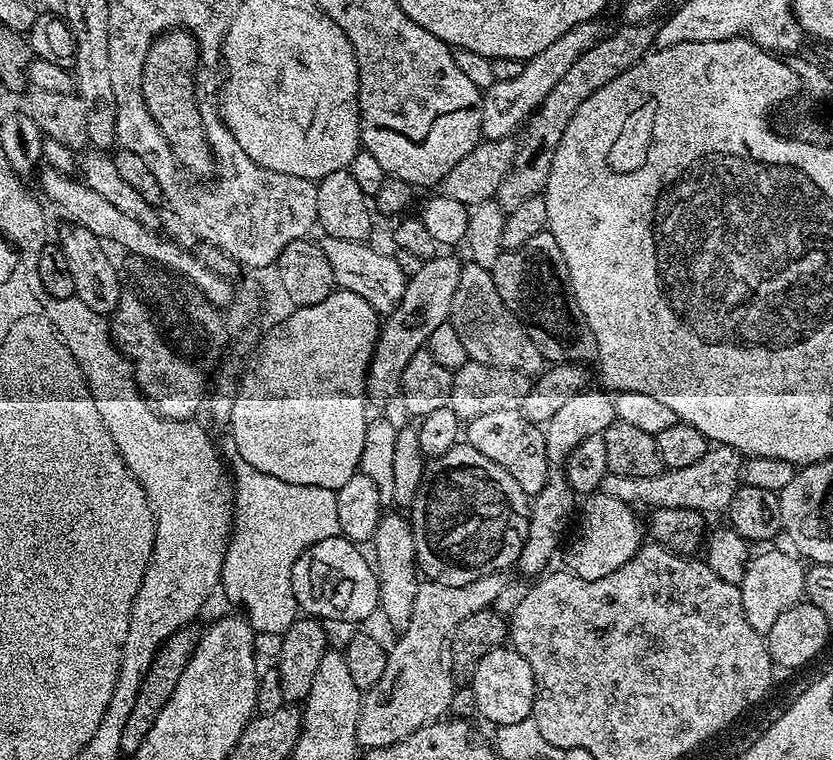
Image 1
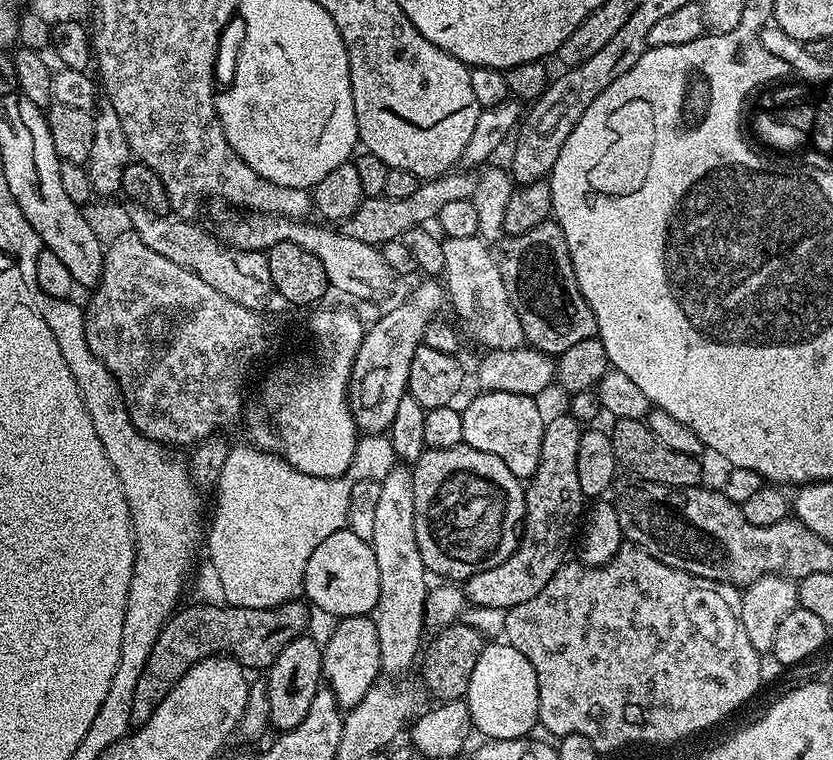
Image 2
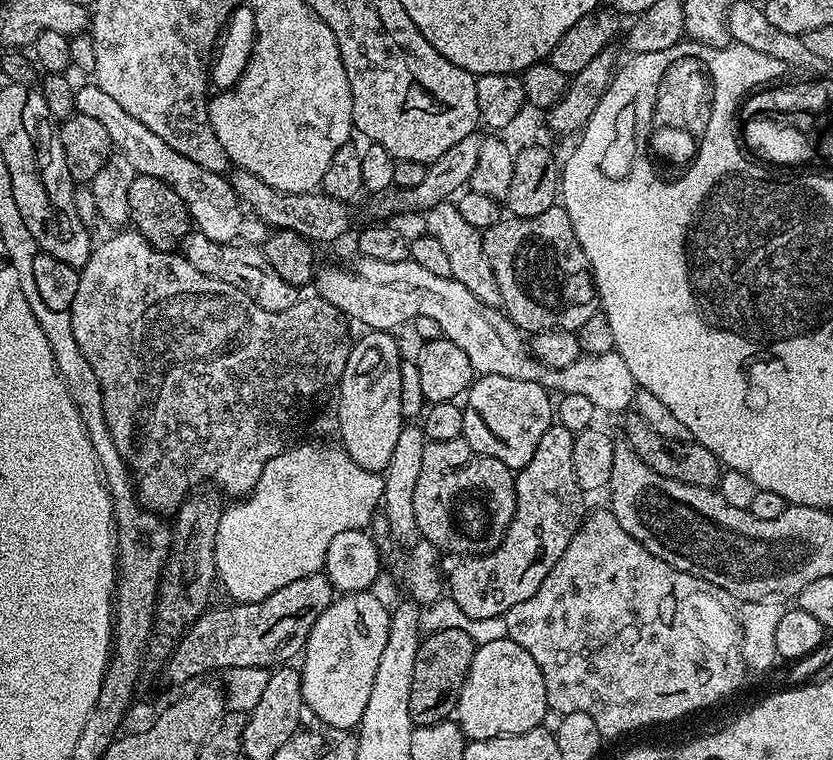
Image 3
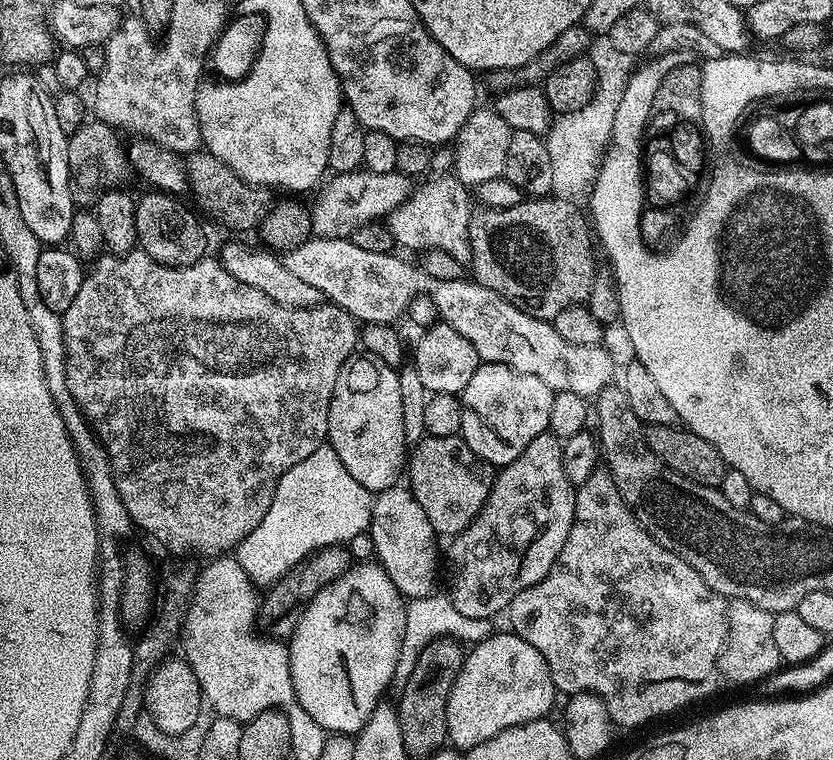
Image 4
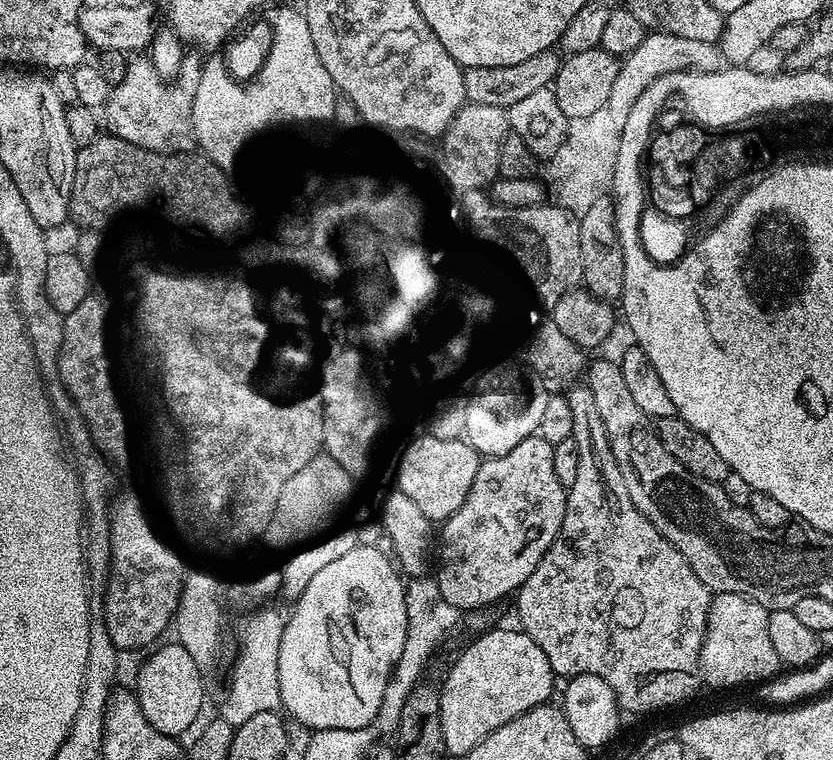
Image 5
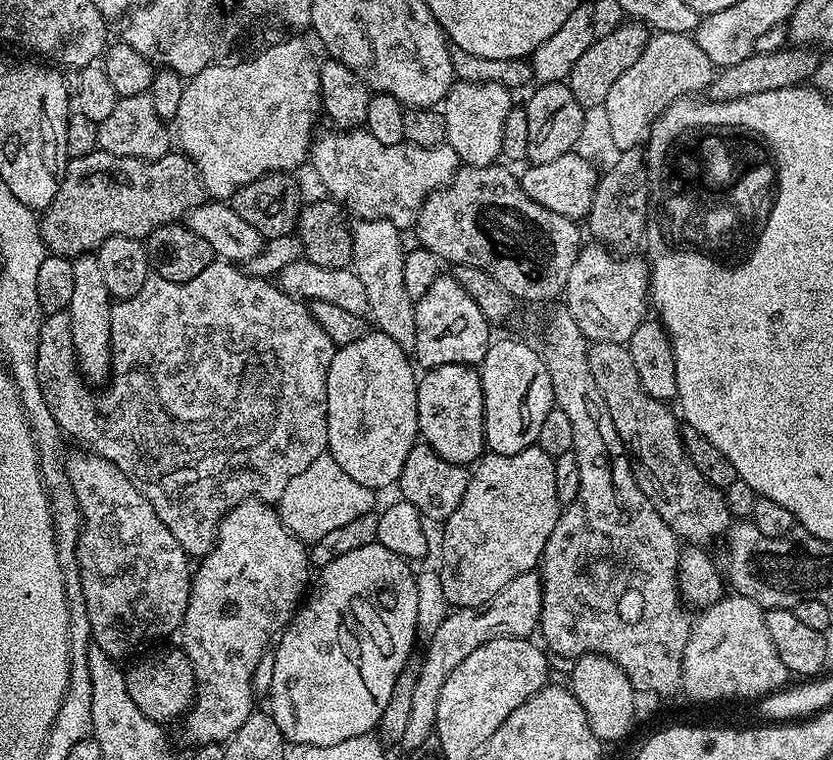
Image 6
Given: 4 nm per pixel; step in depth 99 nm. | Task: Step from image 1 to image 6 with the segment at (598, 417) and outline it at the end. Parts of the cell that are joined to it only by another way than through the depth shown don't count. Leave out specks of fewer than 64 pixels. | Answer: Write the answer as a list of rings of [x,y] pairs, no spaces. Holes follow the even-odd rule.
[[[533,446],[526,450],[518,450],[518,454],[494,454],[493,452],[488,452],[481,456],[471,469],[468,485],[466,486],[466,494],[462,494],[462,502],[458,502],[458,510],[454,510],[454,514],[450,514],[450,518],[443,521],[442,524],[442,528],[444,528],[444,541],[440,544],[440,565],[438,565],[438,571],[440,573],[440,581],[442,582],[442,594],[448,600],[449,605],[453,609],[482,606],[486,602],[490,602],[490,598],[494,598],[494,594],[498,594],[498,590],[502,590],[502,586],[514,582],[514,578],[518,578],[518,574],[526,574],[533,571],[541,563],[544,547],[550,538],[550,533],[553,532],[554,526],[558,522],[561,511],[562,505],[558,498],[557,487],[555,486],[554,458],[546,453],[545,450]]]

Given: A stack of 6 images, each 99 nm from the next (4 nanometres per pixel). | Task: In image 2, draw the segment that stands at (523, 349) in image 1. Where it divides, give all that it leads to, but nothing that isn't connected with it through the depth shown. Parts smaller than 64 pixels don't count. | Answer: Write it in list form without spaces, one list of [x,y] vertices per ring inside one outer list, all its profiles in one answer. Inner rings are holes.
[[[479,235],[470,238],[447,238],[442,246],[442,255],[446,257],[443,283],[446,285],[446,296],[452,300],[452,308],[460,315],[459,323],[468,327],[468,332],[480,344],[485,344],[485,349],[497,352],[509,352],[512,348],[521,347],[525,343],[522,322],[518,322],[518,314],[514,306],[510,306],[510,294],[506,294],[506,282],[502,282],[502,274],[497,257],[487,243]]]

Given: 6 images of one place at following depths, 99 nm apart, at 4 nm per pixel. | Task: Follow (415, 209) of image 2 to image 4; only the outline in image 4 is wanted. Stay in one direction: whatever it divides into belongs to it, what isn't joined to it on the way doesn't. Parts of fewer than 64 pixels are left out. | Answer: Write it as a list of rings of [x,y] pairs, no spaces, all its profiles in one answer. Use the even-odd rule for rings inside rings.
[[[206,150],[187,153],[186,167],[190,173],[190,190],[208,207],[209,212],[218,220],[222,220],[226,227],[236,232],[248,232],[259,229],[260,223],[270,214],[274,205],[273,189],[262,188],[259,184],[247,184],[226,162],[214,158]]]

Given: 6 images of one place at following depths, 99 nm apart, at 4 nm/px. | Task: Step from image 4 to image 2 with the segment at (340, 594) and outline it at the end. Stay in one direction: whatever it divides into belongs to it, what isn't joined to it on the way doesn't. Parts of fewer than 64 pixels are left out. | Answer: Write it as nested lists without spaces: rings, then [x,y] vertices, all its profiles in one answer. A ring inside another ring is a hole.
[[[345,616],[339,621],[340,624],[328,636],[328,641],[323,641],[322,651],[324,654],[323,679],[326,687],[334,694],[334,698],[340,703],[341,709],[347,710],[362,702],[364,695],[370,691],[381,675],[380,655],[378,654],[378,630],[375,619],[367,616]]]

